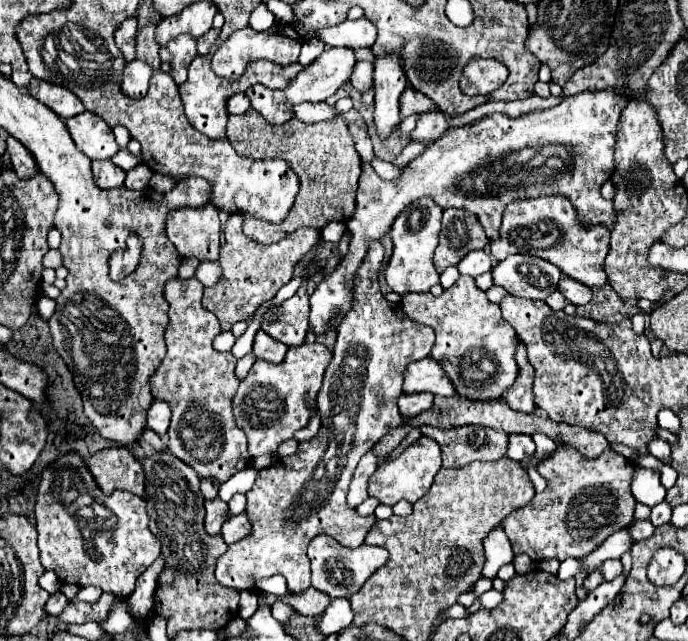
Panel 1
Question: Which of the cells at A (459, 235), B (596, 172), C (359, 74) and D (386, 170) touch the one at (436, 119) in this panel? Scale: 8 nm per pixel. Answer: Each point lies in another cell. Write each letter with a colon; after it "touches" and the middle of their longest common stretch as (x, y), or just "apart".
A: apart
B: touches (439, 137)
C: apart
D: apart

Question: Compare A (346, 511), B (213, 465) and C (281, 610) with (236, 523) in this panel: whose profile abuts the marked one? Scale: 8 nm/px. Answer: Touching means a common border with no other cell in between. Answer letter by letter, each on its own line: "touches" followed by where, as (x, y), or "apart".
A: touches (249, 533)
B: apart
C: apart

